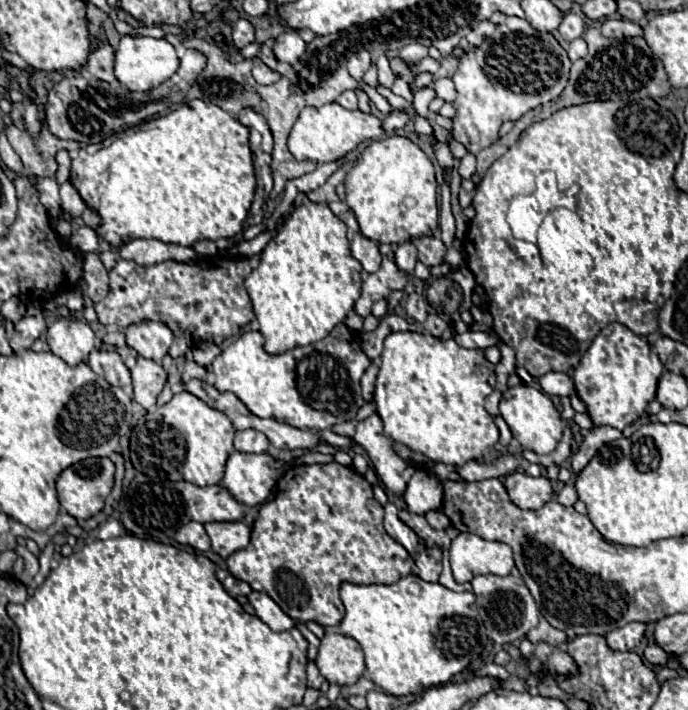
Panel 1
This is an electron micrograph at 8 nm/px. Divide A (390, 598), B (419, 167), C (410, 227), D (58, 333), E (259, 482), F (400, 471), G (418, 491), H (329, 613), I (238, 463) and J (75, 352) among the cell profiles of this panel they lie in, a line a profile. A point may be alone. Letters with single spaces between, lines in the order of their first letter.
A
B C
D J
E I
F
G
H

